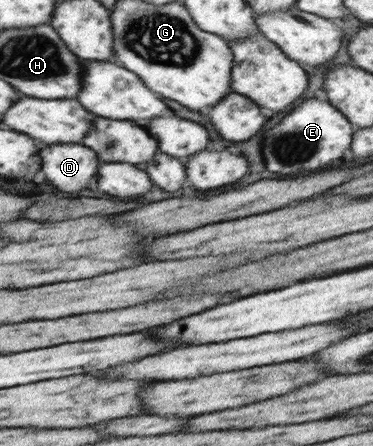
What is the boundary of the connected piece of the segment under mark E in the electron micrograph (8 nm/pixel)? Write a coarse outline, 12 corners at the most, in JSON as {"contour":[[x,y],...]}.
{"contour":[[326,98],[307,99],[265,133],[269,171],[341,159],[357,128]]}

